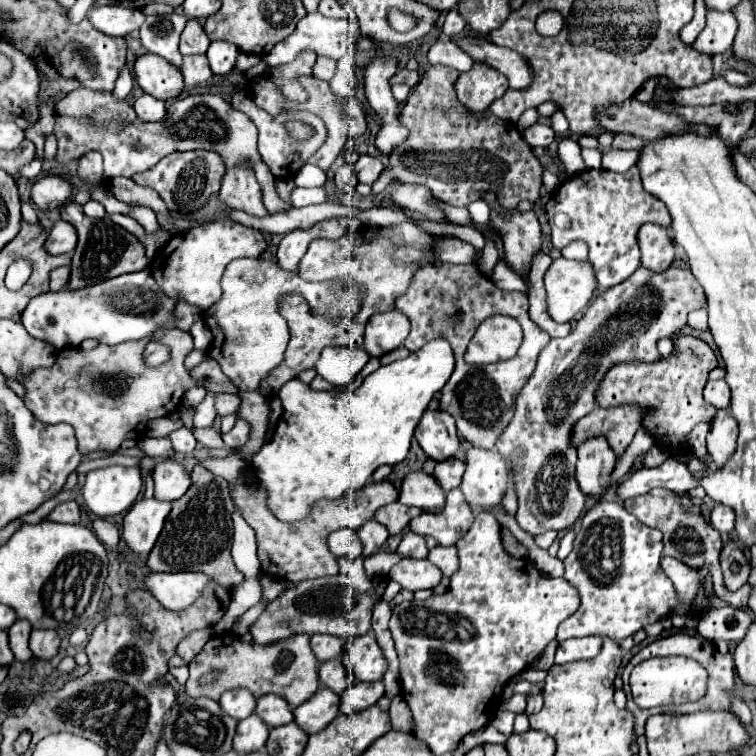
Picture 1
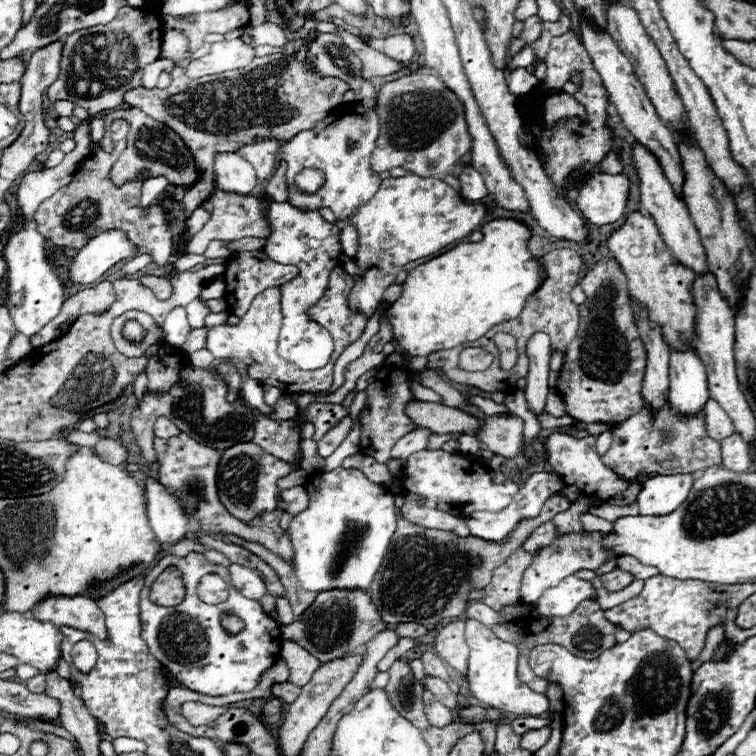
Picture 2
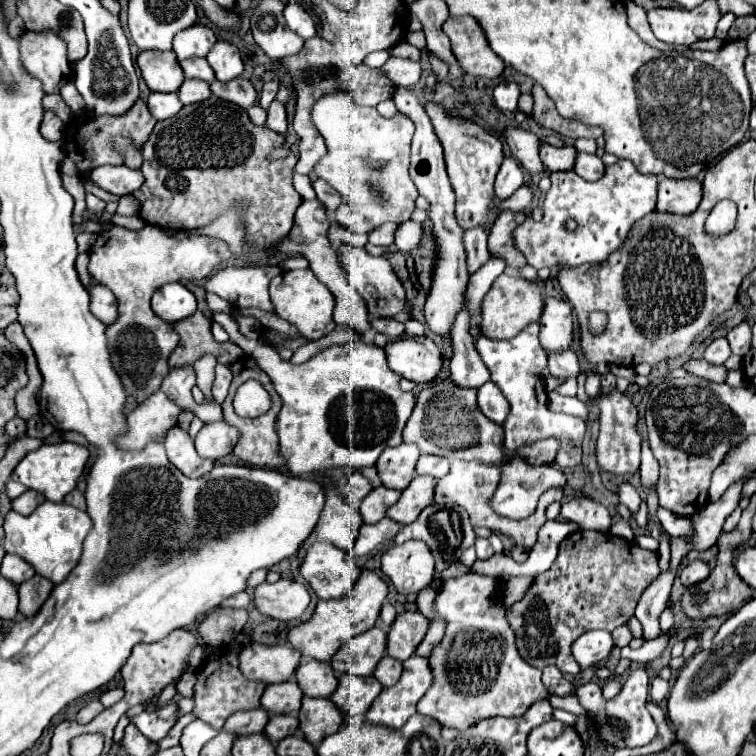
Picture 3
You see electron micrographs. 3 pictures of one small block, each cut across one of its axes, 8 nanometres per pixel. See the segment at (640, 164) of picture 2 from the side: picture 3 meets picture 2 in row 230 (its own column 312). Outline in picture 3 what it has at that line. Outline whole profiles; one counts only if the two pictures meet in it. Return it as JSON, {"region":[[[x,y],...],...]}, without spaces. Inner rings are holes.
{"region":[[[302,660],[296,670],[296,682],[304,696],[310,698],[330,698],[338,686],[338,676],[328,662]]]}

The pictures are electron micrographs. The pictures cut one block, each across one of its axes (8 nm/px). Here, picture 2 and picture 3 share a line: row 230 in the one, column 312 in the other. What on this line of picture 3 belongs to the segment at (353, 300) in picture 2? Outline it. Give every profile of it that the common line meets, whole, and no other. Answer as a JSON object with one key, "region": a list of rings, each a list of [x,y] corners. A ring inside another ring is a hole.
{"region":[[[216,312],[214,320],[230,334],[230,340],[248,356],[254,356],[258,366],[272,378],[282,398],[278,452],[294,476],[310,476],[348,464],[358,470],[374,466],[384,448],[402,444],[402,430],[416,400],[412,392],[400,390],[402,376],[388,368],[382,348],[366,346],[364,342],[336,344],[304,364],[292,364],[282,360],[272,346],[244,338],[230,314]]]}

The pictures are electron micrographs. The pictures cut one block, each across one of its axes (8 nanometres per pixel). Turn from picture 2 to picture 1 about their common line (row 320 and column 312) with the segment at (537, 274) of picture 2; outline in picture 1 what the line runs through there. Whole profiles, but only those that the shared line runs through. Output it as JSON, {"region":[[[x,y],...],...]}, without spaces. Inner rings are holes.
{"region":[[[434,338],[418,352],[412,352],[408,358],[396,360],[388,366],[380,366],[354,392],[350,390],[316,392],[298,378],[286,382],[278,390],[278,398],[282,402],[284,412],[276,424],[276,430],[270,442],[266,442],[252,458],[254,472],[268,492],[270,510],[276,512],[276,516],[284,522],[300,520],[310,512],[316,500],[340,498],[350,490],[362,488],[378,466],[382,464],[394,466],[402,462],[410,450],[410,442],[422,414],[426,412],[434,394],[440,392],[442,386],[448,382],[450,374],[454,372],[454,366],[456,364],[450,342],[446,338]]]}

